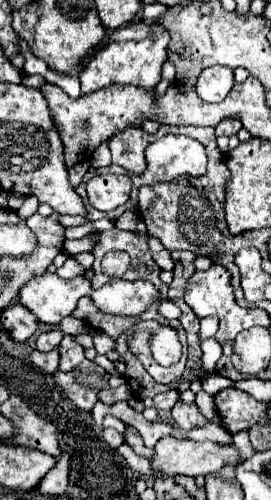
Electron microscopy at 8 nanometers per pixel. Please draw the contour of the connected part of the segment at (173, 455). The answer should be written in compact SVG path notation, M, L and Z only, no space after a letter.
M165 436L157 442L155 446L155 456L151 462L153 468L153 476L157 474L157 470L161 470L163 474L169 476L177 476L177 474L187 474L187 476L199 476L199 474L211 474L211 472L219 472L225 466L237 466L241 462L241 452L239 448L231 442L231 444L217 444L217 442L195 442L195 440L179 440L173 436Z

